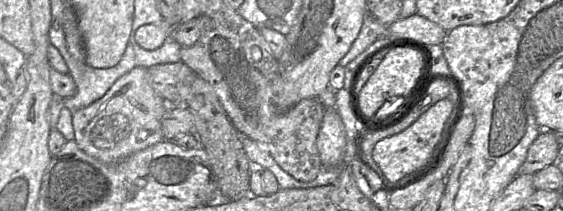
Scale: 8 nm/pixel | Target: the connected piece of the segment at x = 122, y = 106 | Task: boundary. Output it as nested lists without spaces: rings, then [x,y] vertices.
[[[134,67],[115,81],[107,93],[88,107],[73,113],[74,140],[81,150],[105,164],[117,163],[164,139],[162,117],[169,104],[160,97],[148,82],[147,68]]]

